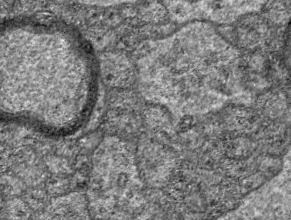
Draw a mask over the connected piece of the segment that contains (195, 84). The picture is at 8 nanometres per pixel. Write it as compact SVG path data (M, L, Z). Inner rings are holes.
M191 21L169 36L161 38L141 38L136 48L130 53L137 68L135 90L146 104L165 108L179 130L184 130L211 114L220 114L228 105L255 109L257 95L245 85L243 51L223 38L216 25L209 21Z

